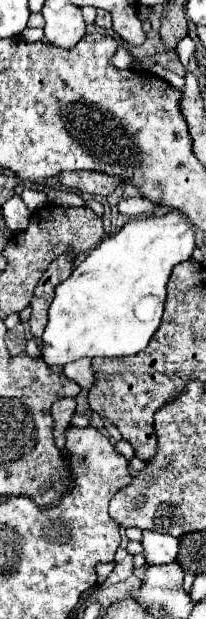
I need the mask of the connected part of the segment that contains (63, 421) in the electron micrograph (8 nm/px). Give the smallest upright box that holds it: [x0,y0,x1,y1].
[51,398,75,450]

